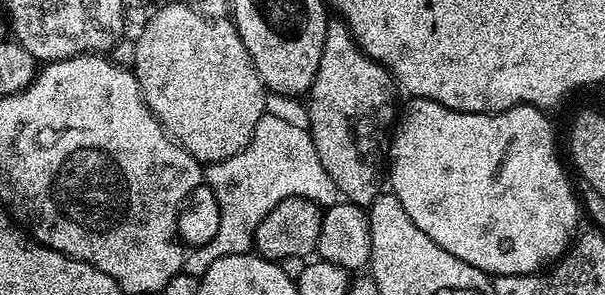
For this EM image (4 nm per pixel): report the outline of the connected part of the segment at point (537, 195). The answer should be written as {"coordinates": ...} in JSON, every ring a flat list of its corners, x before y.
{"coordinates":[[411,97,406,101,408,102,407,112,404,115,402,112,398,116,393,127,394,134,389,139,389,155,390,158,391,155,395,158,395,164,392,167,390,164,389,167,389,175,391,171,389,191,390,194,397,197,397,201,401,201,405,213,409,213,409,217,413,217,413,225,417,225,417,229,429,233,429,237,433,237,433,241,437,241,437,245,441,245,441,249,449,249,449,253,453,253,453,257,461,257,461,261,469,261,469,265,486,271,492,277,497,275,534,275,542,272,548,265,554,264,576,238,575,226,579,223,579,215,581,219,581,203,577,198,576,188,575,191,571,188,571,183,567,180,566,173,563,172,563,163,559,160,558,149,555,148,555,131,551,128,550,121,543,116,546,114,540,108,531,107,527,103,518,103,513,109,497,111,493,115,482,115,481,113,454,111,437,101,428,99]]}

